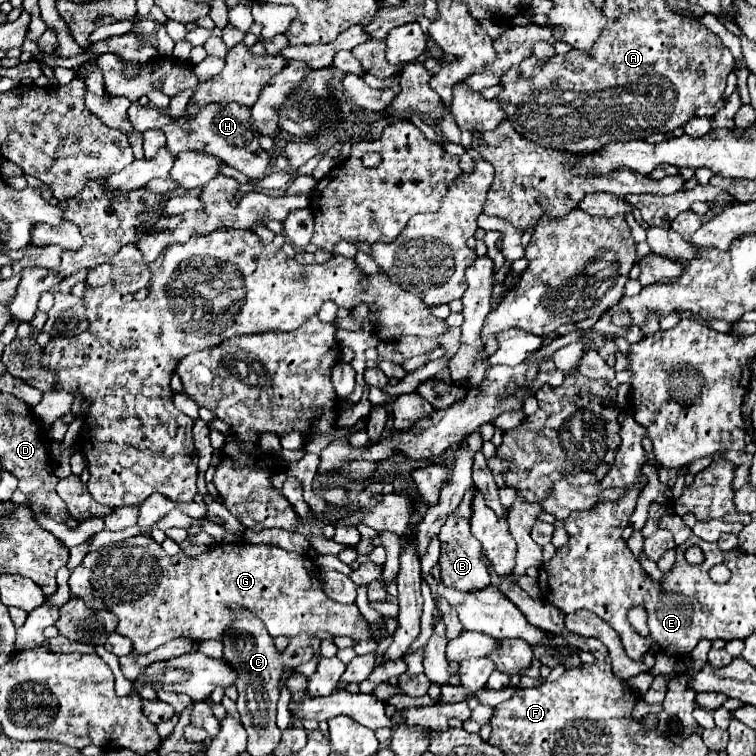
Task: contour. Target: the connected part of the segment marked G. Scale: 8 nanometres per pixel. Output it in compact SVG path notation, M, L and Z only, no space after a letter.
M138 534L124 542L106 544L94 552L88 552L82 564L72 570L68 586L70 586L70 594L74 598L86 600L90 608L114 612L118 616L118 632L122 636L128 636L134 644L134 650L142 654L152 652L160 644L166 644L168 640L178 638L178 636L184 636L196 642L222 640L222 632L226 632L234 616L228 604L242 604L252 616L258 616L264 622L270 636L294 638L300 632L306 632L312 636L318 630L326 630L330 634L350 636L354 640L372 638L372 628L366 622L366 618L360 614L356 604L340 604L324 594L320 571L308 554L288 552L278 546L266 546L266 548L264 546L252 548L252 546L254 544L246 544L246 542L218 544L202 552L200 556L188 556L182 550L176 556L160 554L158 560L154 560L154 568L150 568L148 572L148 534Z

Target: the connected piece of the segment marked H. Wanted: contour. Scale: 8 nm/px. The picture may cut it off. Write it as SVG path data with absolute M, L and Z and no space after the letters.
M132 102L132 106L128 108L128 118L132 122L132 126L138 132L146 132L150 128L160 128L164 130L168 144L166 148L172 154L178 154L182 150L206 150L214 156L218 156L222 162L226 162L228 166L236 168L238 172L246 174L250 178L250 182L258 182L266 176L266 170L270 166L270 156L268 152L264 152L258 144L260 134L254 128L252 120L250 120L250 108L246 106L238 106L238 104L230 104L230 106L206 106L206 110L200 110L198 116L192 118L192 132L186 134L182 130L184 120L180 118L178 122L172 122L168 118L166 110L160 110L156 106L140 106L138 102Z

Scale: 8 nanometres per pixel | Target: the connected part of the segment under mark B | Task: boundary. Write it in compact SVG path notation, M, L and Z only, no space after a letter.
M474 488L466 492L466 496L462 498L458 510L454 514L448 516L446 524L440 530L440 542L442 542L442 556L440 556L440 566L442 566L442 582L450 588L458 588L458 590L466 590L466 592L474 592L478 588L486 588L490 586L490 574L486 570L484 564L484 556L482 556L482 548L478 544L478 540L474 540L474 536L470 534L470 516L472 516L472 496L474 496Z

